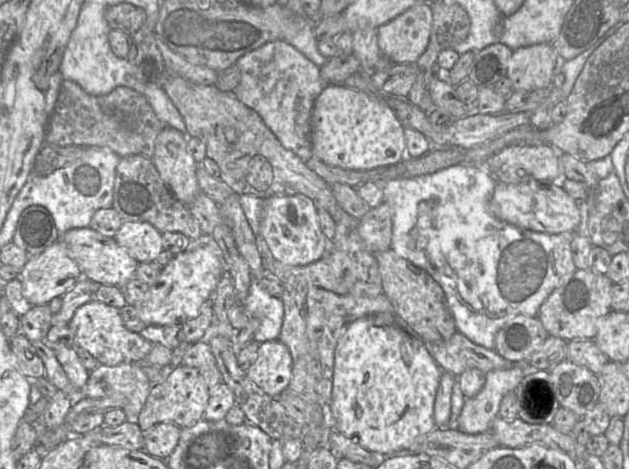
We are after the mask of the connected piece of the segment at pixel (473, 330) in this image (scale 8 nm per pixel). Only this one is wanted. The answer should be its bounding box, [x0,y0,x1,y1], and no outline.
[380,163,577,350]

